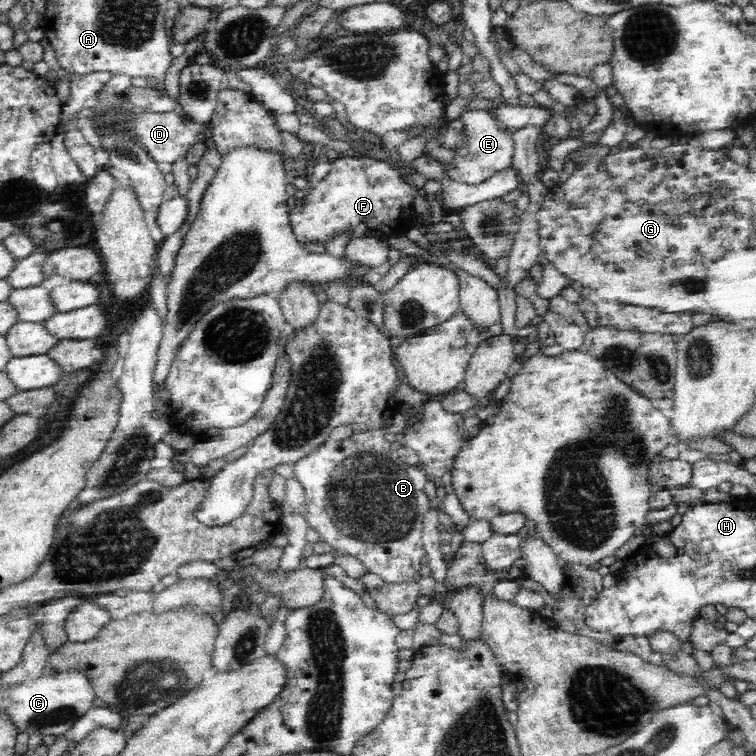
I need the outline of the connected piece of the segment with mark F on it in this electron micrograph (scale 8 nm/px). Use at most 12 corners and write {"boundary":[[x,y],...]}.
{"boundary":[[354,152],[291,212],[298,243],[388,239],[416,216],[395,166]]}

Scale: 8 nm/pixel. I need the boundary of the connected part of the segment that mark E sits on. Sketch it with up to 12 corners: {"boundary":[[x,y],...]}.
{"boundary":[[493,109],[464,111],[468,143],[448,179],[480,184],[512,165],[512,132]]}

